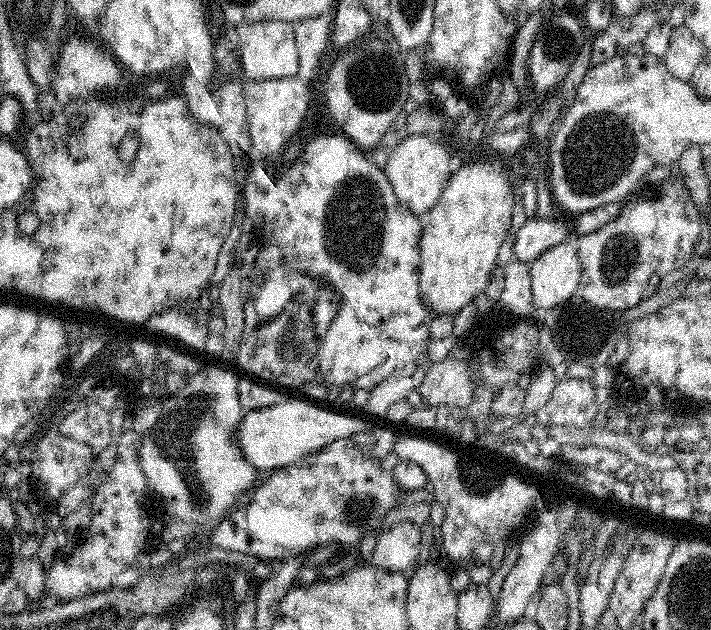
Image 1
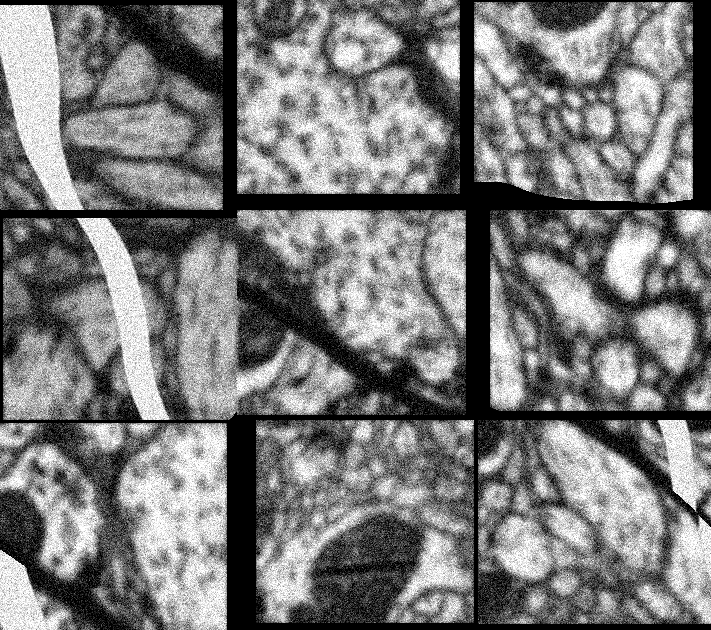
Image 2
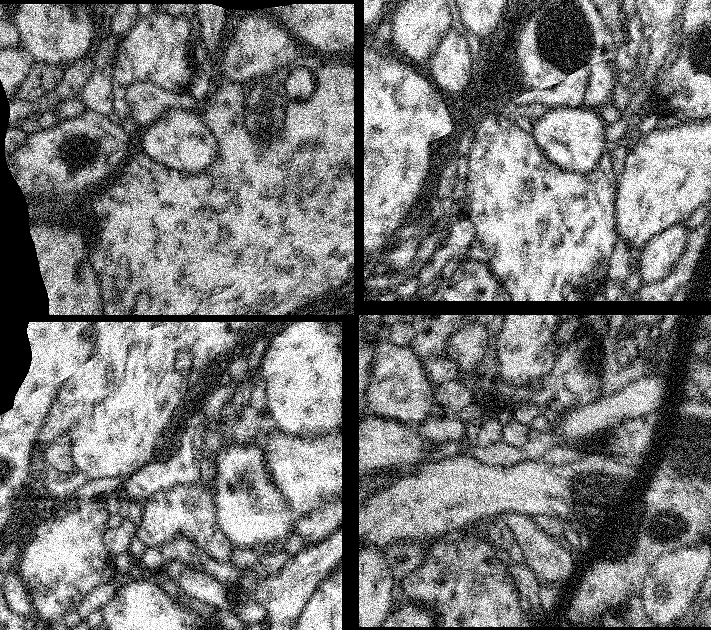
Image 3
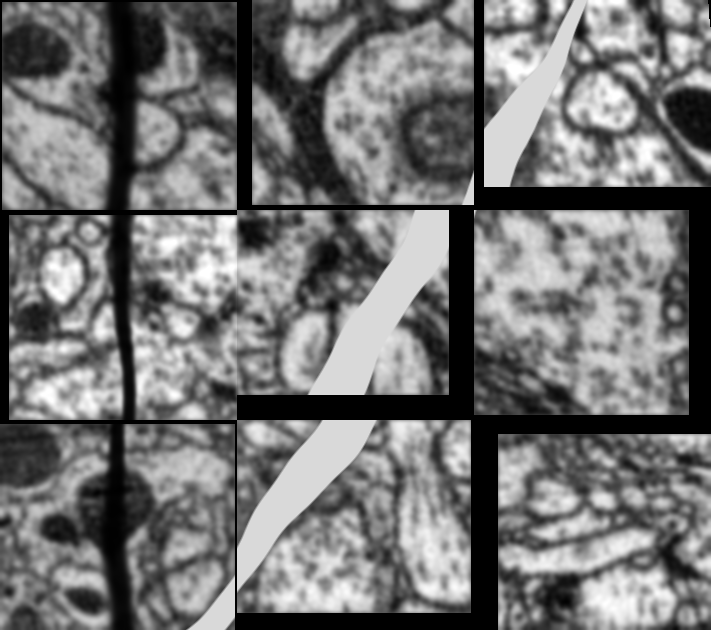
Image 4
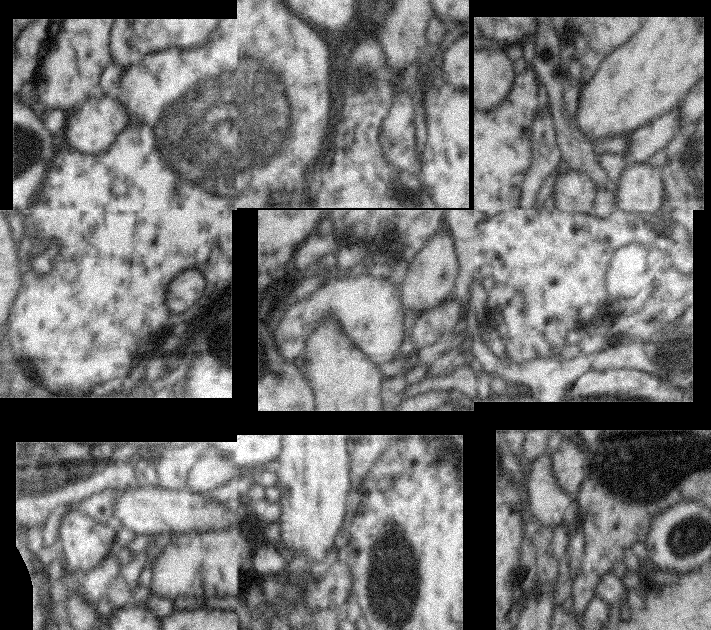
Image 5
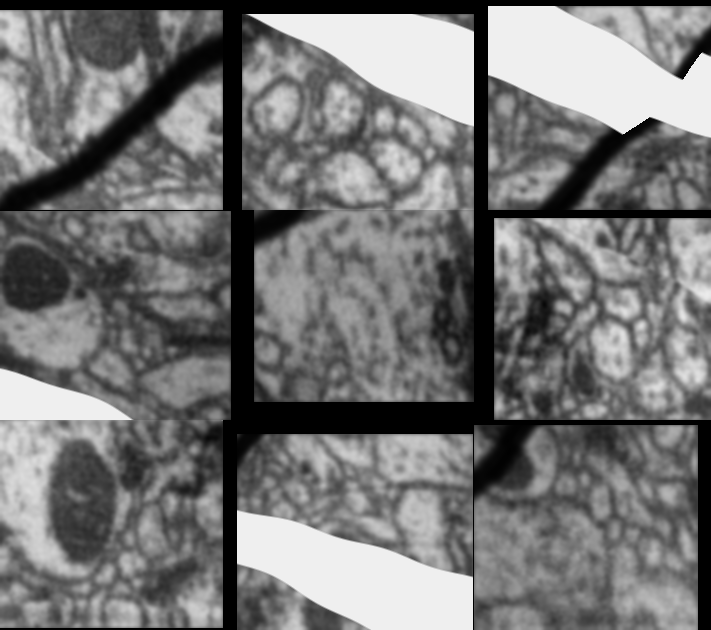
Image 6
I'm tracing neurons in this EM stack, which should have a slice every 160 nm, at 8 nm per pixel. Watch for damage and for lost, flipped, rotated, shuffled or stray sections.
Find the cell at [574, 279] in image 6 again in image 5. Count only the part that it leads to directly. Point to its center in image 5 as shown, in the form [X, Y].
[696, 103]

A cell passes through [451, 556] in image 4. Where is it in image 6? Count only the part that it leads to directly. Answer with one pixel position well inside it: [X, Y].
[421, 515]

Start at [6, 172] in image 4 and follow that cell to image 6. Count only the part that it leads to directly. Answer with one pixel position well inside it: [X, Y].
[624, 303]

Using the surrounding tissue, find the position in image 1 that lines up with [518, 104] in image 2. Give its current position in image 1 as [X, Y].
[541, 574]

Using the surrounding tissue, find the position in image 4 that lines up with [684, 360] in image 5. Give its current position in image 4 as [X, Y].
[12, 450]

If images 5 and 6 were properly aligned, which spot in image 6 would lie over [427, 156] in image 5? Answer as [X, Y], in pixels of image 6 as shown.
[51, 126]

